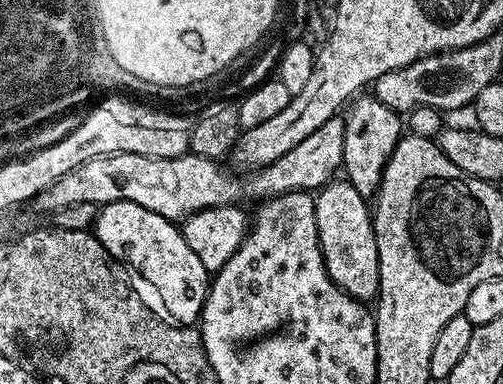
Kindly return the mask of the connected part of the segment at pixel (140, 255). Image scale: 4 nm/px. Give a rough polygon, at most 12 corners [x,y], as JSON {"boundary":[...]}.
{"boundary":[[137,202],[93,235],[155,287],[176,324],[203,315],[209,273],[172,221]]}

